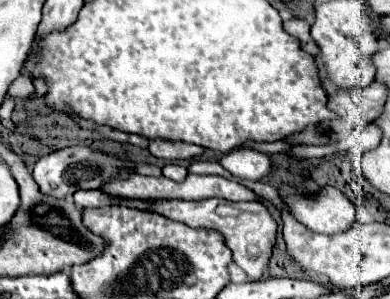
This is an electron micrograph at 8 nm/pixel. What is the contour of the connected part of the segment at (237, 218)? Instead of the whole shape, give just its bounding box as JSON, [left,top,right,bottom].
[74,191,276,279]

